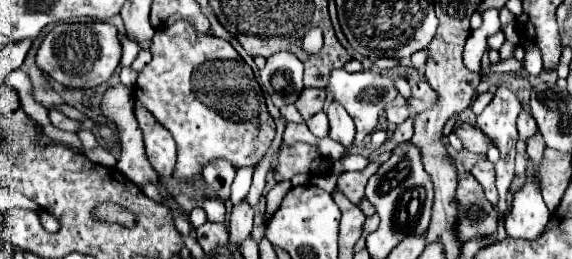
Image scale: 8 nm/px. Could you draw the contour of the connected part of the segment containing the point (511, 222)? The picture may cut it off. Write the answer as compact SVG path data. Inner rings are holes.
M528 160L526 182L514 194L512 208L504 218L506 234L512 238L534 240L534 236L540 236L542 228L546 228L548 220L550 220L550 210L546 208L542 194L534 184L534 162Z

